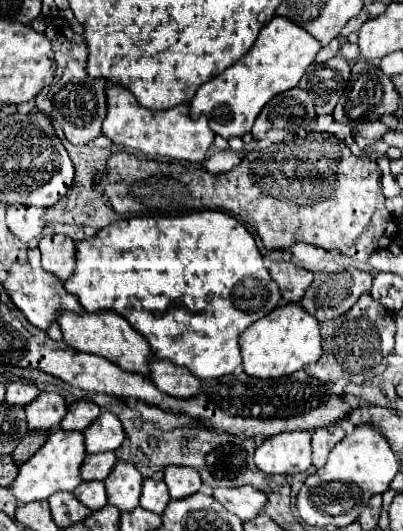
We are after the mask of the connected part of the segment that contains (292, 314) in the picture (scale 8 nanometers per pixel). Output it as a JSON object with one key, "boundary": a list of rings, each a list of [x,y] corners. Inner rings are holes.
{"boundary":[[[299,304],[277,306],[269,316],[263,316],[251,324],[239,338],[243,354],[243,370],[253,378],[279,378],[301,370],[321,358],[321,334],[319,322]]]}

